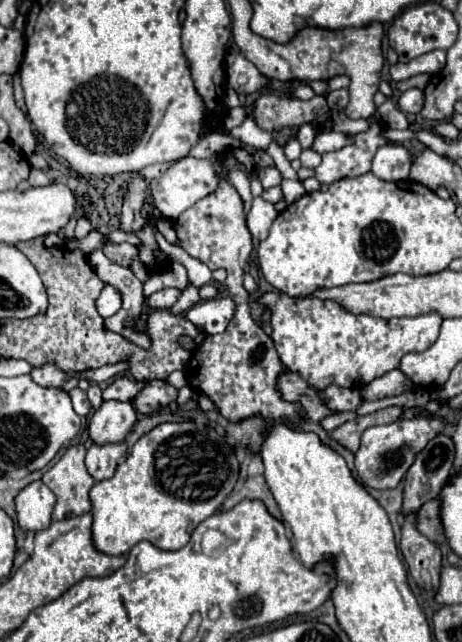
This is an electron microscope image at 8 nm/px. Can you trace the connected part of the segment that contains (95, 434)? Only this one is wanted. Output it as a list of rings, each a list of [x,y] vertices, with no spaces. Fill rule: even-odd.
[[[104,401],[90,417],[88,433],[96,445],[124,441],[136,421],[136,409],[130,401]]]

